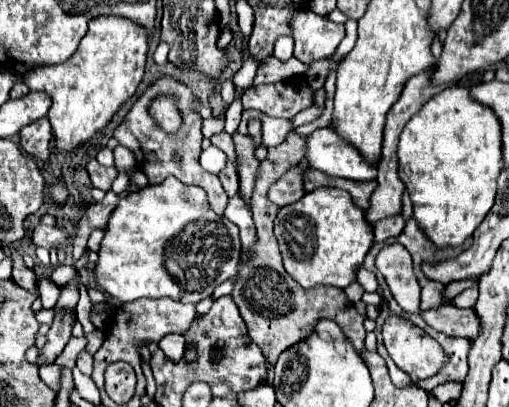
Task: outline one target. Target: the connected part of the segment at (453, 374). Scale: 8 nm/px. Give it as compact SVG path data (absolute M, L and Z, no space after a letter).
M404 313L404 317L408 317L420 329L426 331L430 337L434 337L442 345L442 349L446 349L446 355L448 355L448 363L442 365L442 369L434 377L418 381L418 387L430 391L430 389L434 389L440 383L448 383L448 381L462 383L464 377L466 377L466 373L468 373L468 353L470 353L470 345L472 343L468 339L456 339L456 337L448 337L444 333L434 331L420 315Z

